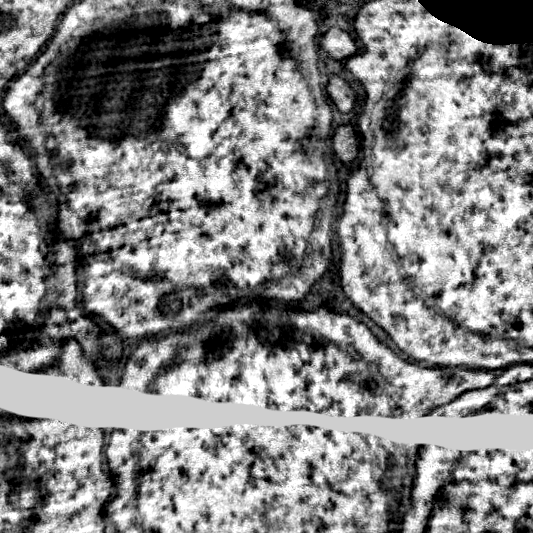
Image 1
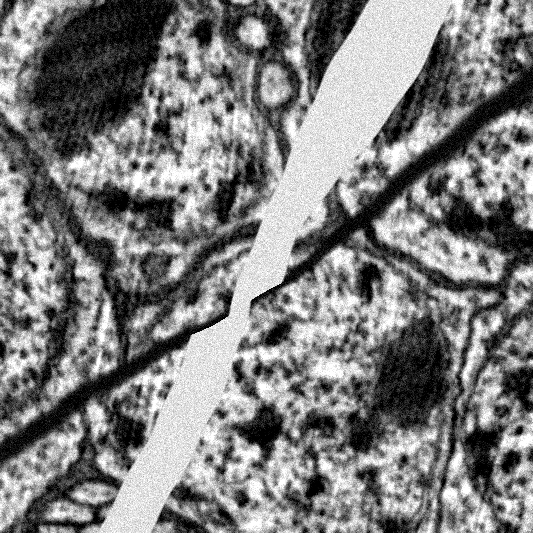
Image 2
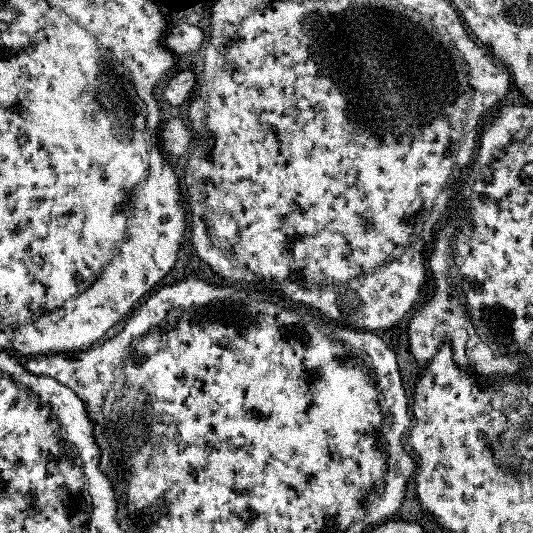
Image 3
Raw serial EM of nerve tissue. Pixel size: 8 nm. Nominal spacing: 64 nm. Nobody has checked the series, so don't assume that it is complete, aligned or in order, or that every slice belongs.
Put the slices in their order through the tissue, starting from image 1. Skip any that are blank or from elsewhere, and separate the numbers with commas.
1, 3, 2

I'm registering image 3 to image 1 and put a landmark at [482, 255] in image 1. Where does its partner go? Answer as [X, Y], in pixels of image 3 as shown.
[33, 237]

